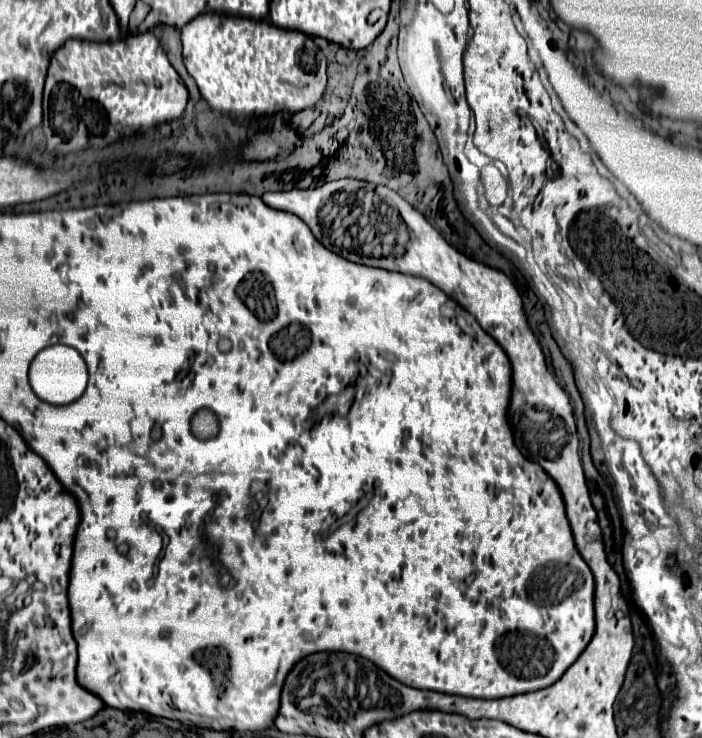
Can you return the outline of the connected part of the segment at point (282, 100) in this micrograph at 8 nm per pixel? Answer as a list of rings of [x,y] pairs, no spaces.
[[[201,13],[181,29],[183,59],[189,75],[195,79],[203,99],[215,111],[227,111],[231,115],[251,117],[261,113],[279,113],[287,109],[297,113],[305,107],[313,107],[327,83],[327,61],[317,61],[317,45],[311,35],[301,31],[281,29],[269,21],[255,21],[249,17],[233,17],[225,13]]]

